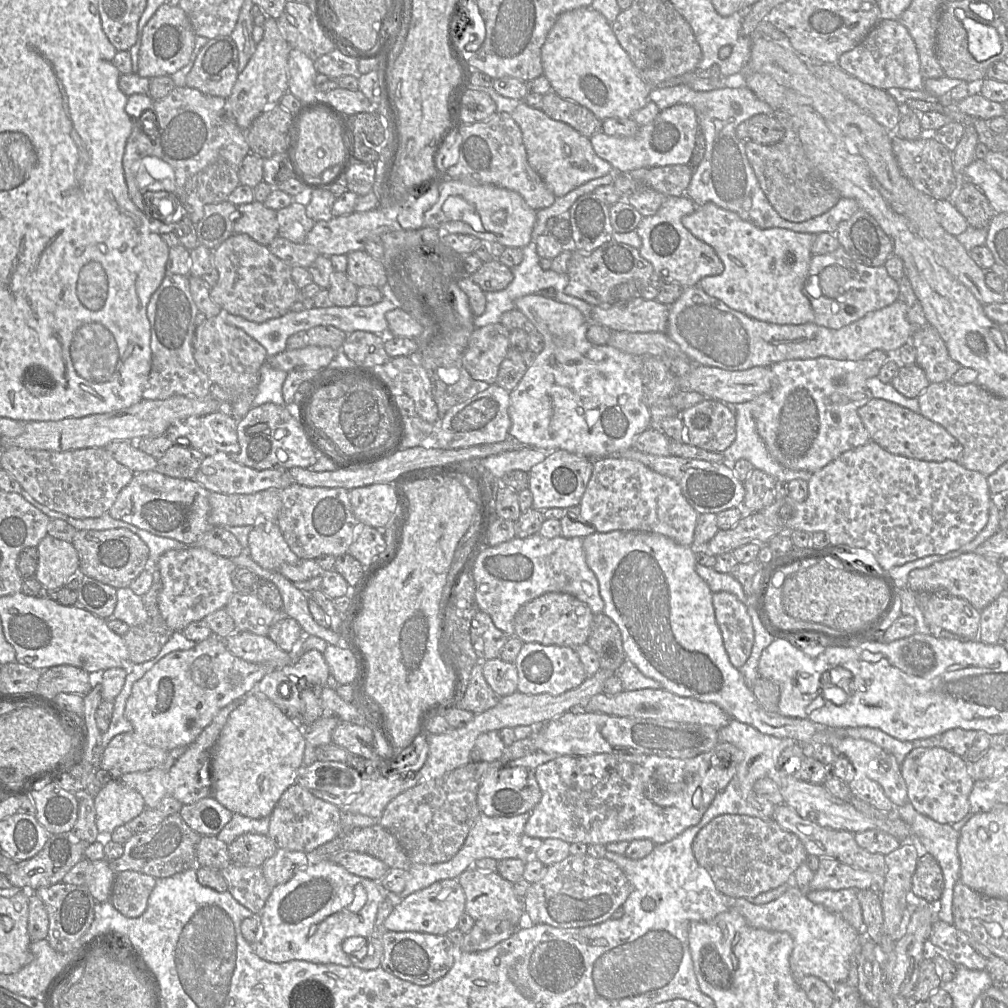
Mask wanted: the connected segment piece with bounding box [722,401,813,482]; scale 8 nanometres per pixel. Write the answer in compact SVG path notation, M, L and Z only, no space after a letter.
M751 401L730 406L732 406L736 416L736 438L722 452L725 465L733 469L734 464L739 459L746 459L751 462L754 468L762 470L778 480L789 482L793 479L803 479L808 482L813 473L807 470L788 469L771 457L758 433L756 422L752 415Z

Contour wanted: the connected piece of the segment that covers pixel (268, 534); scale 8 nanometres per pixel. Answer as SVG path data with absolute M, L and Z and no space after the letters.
M277 522L253 526L248 535L249 556L267 570L278 570L282 564L296 564L300 558L286 543Z

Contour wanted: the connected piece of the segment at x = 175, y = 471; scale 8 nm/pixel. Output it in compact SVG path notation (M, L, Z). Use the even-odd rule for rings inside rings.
M173 444L164 456L158 459L156 470L172 478L194 480L205 457L197 449Z

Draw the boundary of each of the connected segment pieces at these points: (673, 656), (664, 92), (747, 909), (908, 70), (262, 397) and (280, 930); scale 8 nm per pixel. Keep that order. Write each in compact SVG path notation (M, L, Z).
M611 531L611 532L607 532L607 533L594 532L594 533L588 535L588 536L584 537L583 542L582 542L582 548L583 548L586 564L589 567L589 569L594 573L594 575L596 576L597 581L598 581L599 593L600 593L601 599L603 600L603 603L604 603L604 609L603 609L602 613L605 614L607 617L609 617L616 624L616 626L619 628L620 633L621 633L621 637L622 637L622 645L623 645L623 649L624 649L624 652L625 652L625 655L626 655L626 658L629 661L631 661L645 676L656 680L657 682L659 682L661 684L663 689L665 689L665 690L667 690L667 691L669 691L673 694L676 694L678 696L689 697L689 698L693 698L693 699L696 699L696 700L699 700L699 701L702 701L702 702L714 703L718 707L720 707L726 714L728 714L728 716L731 719L738 720L738 721L740 721L744 724L750 725L750 726L754 727L755 729L757 729L758 731L760 731L761 733L771 735L771 736L774 736L774 737L777 737L777 738L789 738L789 739L791 739L791 740L793 740L793 741L795 741L795 742L797 742L798 744L801 744L801 745L811 745L813 747L820 746L820 745L829 745L829 746L833 747L838 752L839 755L846 756L849 759L849 761L852 763L854 769L856 770L856 773L862 773L862 774L866 775L869 779L878 783L881 786L881 788L883 789L883 791L885 792L886 796L891 800L891 802L893 803L893 805L896 808L901 807L901 806L905 805L907 802L909 802L908 793L907 793L907 786L906 786L906 783L905 783L905 781L903 779L903 776L902 776L902 773L901 773L901 765L897 762L896 758L891 753L887 752L883 748L879 747L878 745L876 745L876 744L874 744L870 741L863 740L863 739L855 739L855 738L852 738L852 737L838 737L833 732L831 732L831 729L840 729L840 728L830 728L826 725L821 725L821 724L814 723L814 722L812 722L808 719L785 717L785 716L782 716L782 715L779 715L779 714L768 714L761 707L761 705L759 704L759 702L755 698L755 696L752 692L752 689L746 686L746 684L744 682L744 679L743 679L743 676L741 675L739 669L735 668L729 660L728 654L727 654L727 652L725 650L725 647L724 647L722 634L721 634L720 628L719 628L719 626L717 624L717 621L716 621L716 618L715 618L715 611L714 611L713 602L712 602L713 592L711 591L711 589L709 588L707 583L696 572L695 567L696 567L696 564L698 563L697 562L697 554L692 549L692 546L685 546L685 545L678 544L677 542L672 540L671 538L668 538L664 535L657 534L657 533L646 533L646 532L640 532L640 531Z
M686 84L665 88L653 88L649 94L660 110L676 104L686 104L694 108L699 122L699 130L705 137L705 154L694 168L690 184L685 192L696 206L713 203L718 207L737 213L743 220L761 229L784 228L794 232L835 234L838 225L851 218L860 207L856 200L841 198L828 212L804 222L790 222L782 218L772 207L751 167L745 151L745 141L738 138L738 125L757 114L774 115L775 111L765 101L759 99L749 88L730 87L712 91L695 91Z
M796 885L766 904L754 904L751 899L734 899L731 907L736 909L752 928L790 934L793 939L793 950L789 961L795 977L815 976L830 986L847 980L851 959L857 957L865 942L864 931L856 930L841 916L811 902L806 892Z
M881 19L856 47L840 56L838 66L863 83L878 89L924 89L915 42L899 20Z
M266 361L260 368L260 381L256 390L256 395L252 407L265 403L273 403L285 406L282 395L282 385L287 376L287 372L274 369Z
M324 859L321 861L313 861L309 866L298 870L287 882L279 884L279 885L272 888L271 894L269 895L261 912L259 914L254 914L254 915L260 915L260 936L259 936L258 940L255 941L255 943L251 944L252 948L258 957L260 957L261 959L263 959L265 961L273 962L273 963L288 962L290 960L304 960L304 961L309 961L309 962L313 962L313 963L320 963L320 964L337 964L337 965L342 965L342 966L352 966L353 964L352 964L352 961L351 961L349 955L346 954L342 949L342 942L346 938L351 937L351 936L362 936L364 938L368 938L368 937L372 936L373 934L376 934L376 917L377 917L379 906L384 899L384 891L385 891L384 888L380 886L379 882L376 882L374 880L371 880L371 879L368 879L368 878L365 878L362 876L352 874L347 869L345 869L343 866L338 865L334 862L331 862L327 859Z

